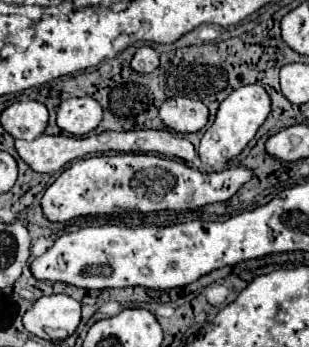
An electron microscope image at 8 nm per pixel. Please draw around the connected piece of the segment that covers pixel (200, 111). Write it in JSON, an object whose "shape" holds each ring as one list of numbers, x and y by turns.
{"shape":[[171,97,161,105,161,119,167,127,179,133,195,133,203,129,209,121,209,109,203,101,193,101,187,97]]}

